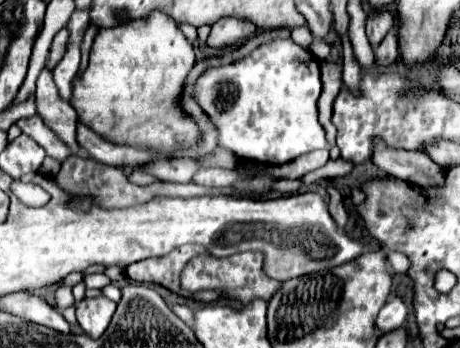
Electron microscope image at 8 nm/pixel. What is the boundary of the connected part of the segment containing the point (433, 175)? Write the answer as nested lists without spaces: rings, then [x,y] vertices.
[[[374,139],[372,163],[388,175],[394,175],[398,179],[404,179],[422,187],[434,187],[444,179],[444,169],[436,165],[426,153],[398,151],[398,149],[386,147],[382,139]]]

